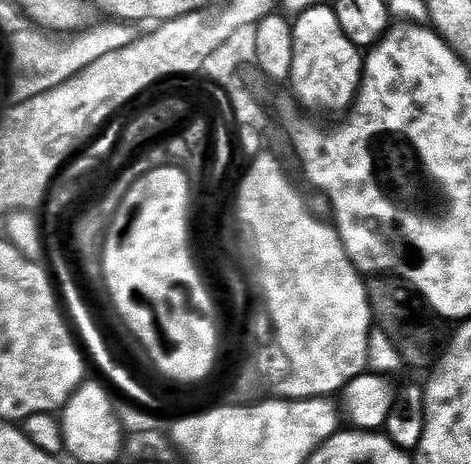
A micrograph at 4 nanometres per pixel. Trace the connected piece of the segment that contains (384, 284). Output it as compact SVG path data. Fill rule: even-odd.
M374 276L369 279L370 312L373 321L386 333L394 350L410 366L429 371L442 357L448 345L447 323L426 305L421 294L402 279L393 276Z

